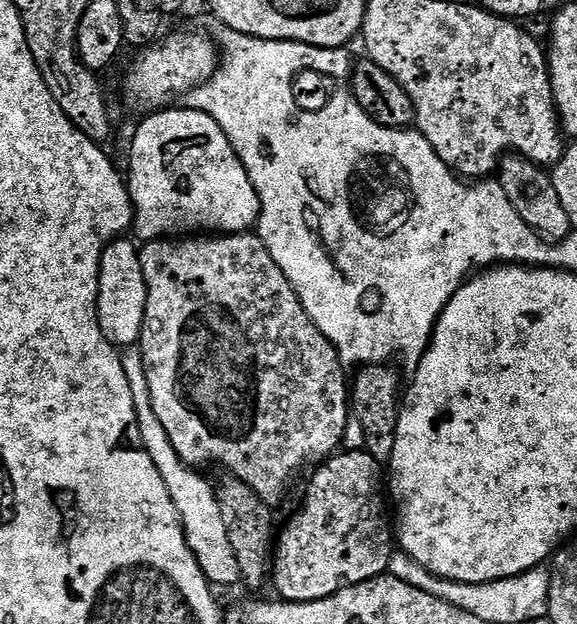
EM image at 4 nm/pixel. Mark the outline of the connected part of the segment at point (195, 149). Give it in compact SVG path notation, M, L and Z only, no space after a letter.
M160 109L140 123L132 139L132 160L126 167L128 195L132 198L135 238L140 241L188 237L193 233L248 233L260 218L258 193L234 153L226 133L209 115L201 111Z

